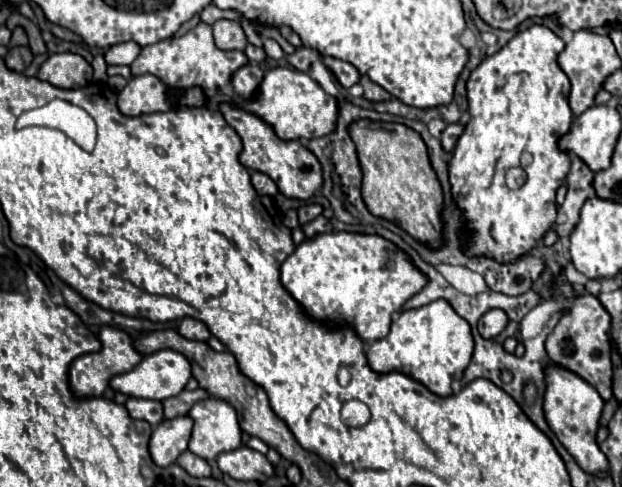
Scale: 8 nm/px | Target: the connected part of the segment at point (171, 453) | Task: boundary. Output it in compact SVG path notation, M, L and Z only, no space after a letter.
M188 415L162 421L154 427L150 437L150 455L156 465L168 467L188 447L192 433L192 419Z

